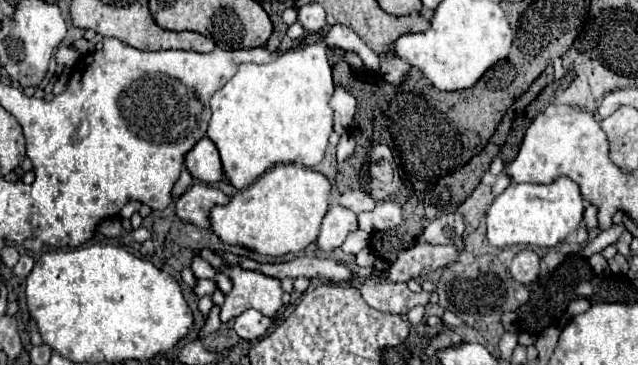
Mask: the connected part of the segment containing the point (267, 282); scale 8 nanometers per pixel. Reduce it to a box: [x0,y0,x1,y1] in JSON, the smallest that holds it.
[200,249,282,323]

